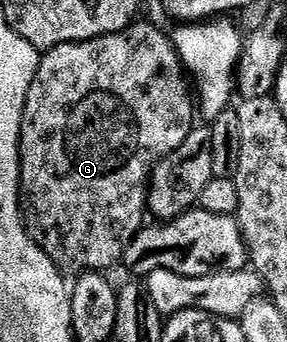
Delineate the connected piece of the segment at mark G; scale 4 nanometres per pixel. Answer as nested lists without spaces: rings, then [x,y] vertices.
[[[134,22],[122,32],[110,36],[91,38],[78,44],[64,44],[48,49],[41,57],[41,65],[37,67],[35,78],[31,82],[31,90],[25,99],[25,109],[21,119],[21,194],[27,205],[27,224],[37,245],[55,262],[55,266],[63,274],[80,274],[83,272],[108,273],[109,268],[120,265],[125,258],[127,246],[137,237],[147,220],[147,185],[153,165],[167,154],[171,154],[187,142],[193,133],[195,121],[195,96],[191,91],[187,73],[181,66],[181,59],[172,39],[161,28],[153,24]]]

